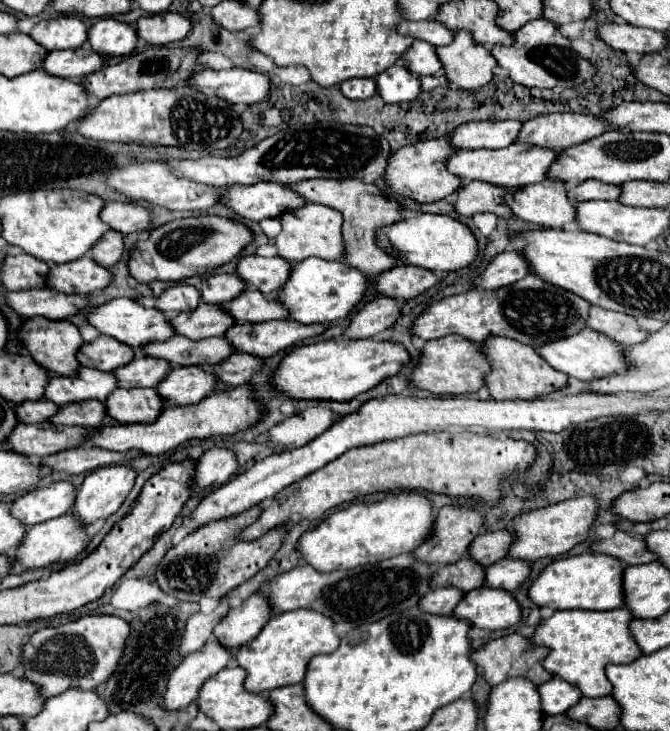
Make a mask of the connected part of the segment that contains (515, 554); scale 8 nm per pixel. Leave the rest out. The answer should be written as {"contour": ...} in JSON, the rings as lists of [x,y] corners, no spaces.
{"contour":[[[593,496],[571,498],[557,504],[549,504],[545,508],[535,508],[531,512],[521,512],[519,516],[513,518],[513,524],[509,528],[509,532],[513,534],[513,542],[507,556],[525,562],[533,562],[537,558],[547,556],[557,558],[587,538],[595,514],[597,514],[597,502]]]}

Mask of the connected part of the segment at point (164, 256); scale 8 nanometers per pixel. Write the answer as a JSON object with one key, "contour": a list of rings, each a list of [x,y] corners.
{"contour":[[[221,216],[181,218],[151,230],[149,240],[137,244],[137,248],[131,252],[129,272],[137,282],[151,282],[151,280],[177,282],[183,278],[207,274],[195,270],[215,270],[231,262],[251,242],[253,242],[253,232],[237,220],[221,218]]]}

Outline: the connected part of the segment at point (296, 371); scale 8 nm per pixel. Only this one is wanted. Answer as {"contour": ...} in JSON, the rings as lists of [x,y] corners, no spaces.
{"contour":[[[325,340],[295,348],[289,352],[273,376],[273,384],[291,398],[317,398],[317,400],[351,400],[389,376],[399,374],[411,362],[411,354],[399,342],[389,340]]]}

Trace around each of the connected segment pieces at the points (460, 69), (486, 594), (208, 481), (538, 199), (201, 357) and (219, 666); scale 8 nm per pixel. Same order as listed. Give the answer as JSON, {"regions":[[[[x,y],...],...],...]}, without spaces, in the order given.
{"regions":[[[[457,30],[453,44],[435,48],[449,84],[455,84],[463,90],[477,90],[491,82],[493,68],[497,66],[495,58],[481,44],[471,40],[471,34]]],[[[489,586],[467,592],[451,614],[459,620],[469,620],[473,628],[503,630],[519,622],[521,610],[513,594]]],[[[211,448],[203,452],[195,466],[195,478],[193,478],[193,494],[199,496],[209,490],[215,490],[231,480],[231,476],[237,472],[239,464],[233,452],[225,448]]],[[[547,178],[541,184],[509,190],[505,202],[517,218],[545,228],[563,228],[577,218],[577,208],[567,198],[567,184],[559,180]]],[[[173,336],[165,342],[145,344],[147,356],[165,358],[177,366],[217,366],[221,360],[233,354],[233,344],[221,338],[205,338],[205,340],[189,340],[187,336]]],[[[211,638],[201,650],[183,658],[183,662],[171,672],[167,690],[163,694],[163,710],[185,710],[199,694],[201,684],[225,668],[227,660],[237,650],[223,648],[215,638]]]]}

